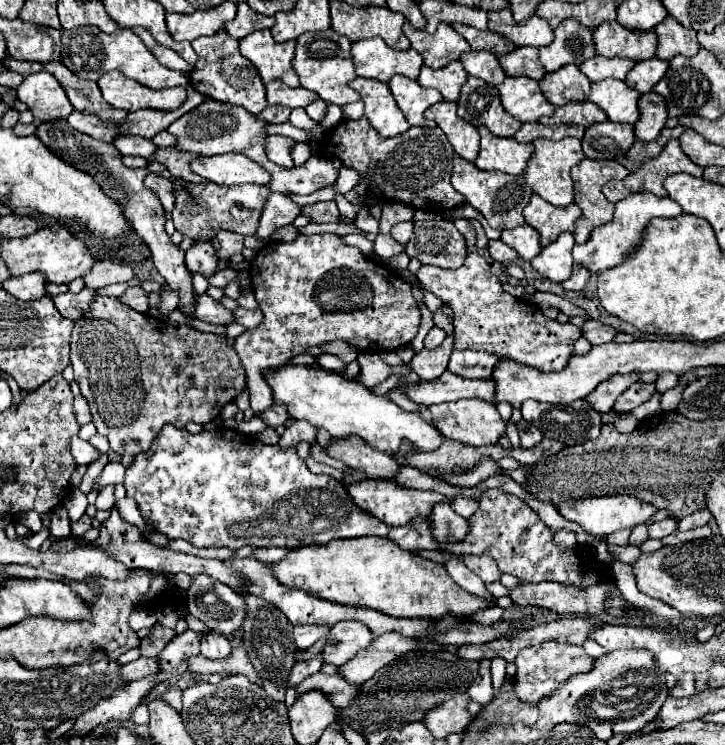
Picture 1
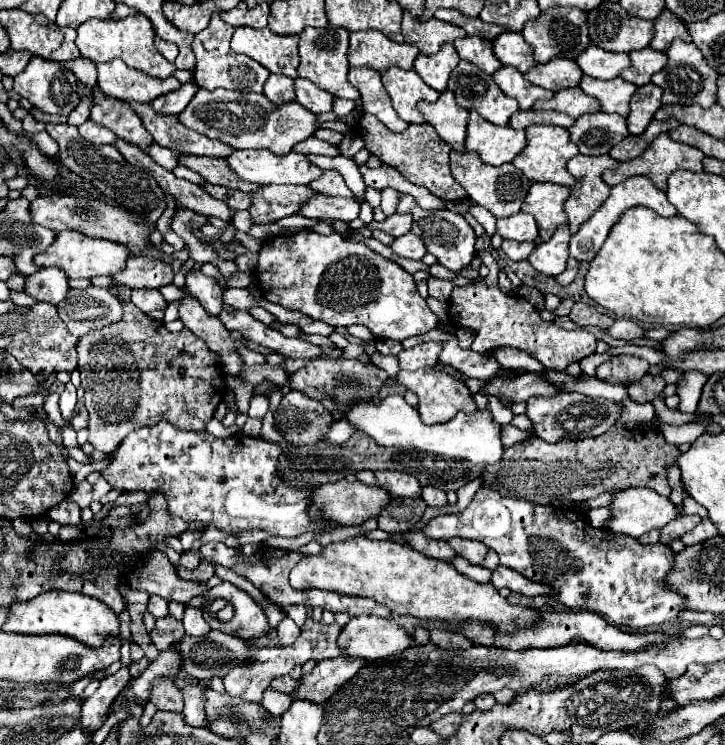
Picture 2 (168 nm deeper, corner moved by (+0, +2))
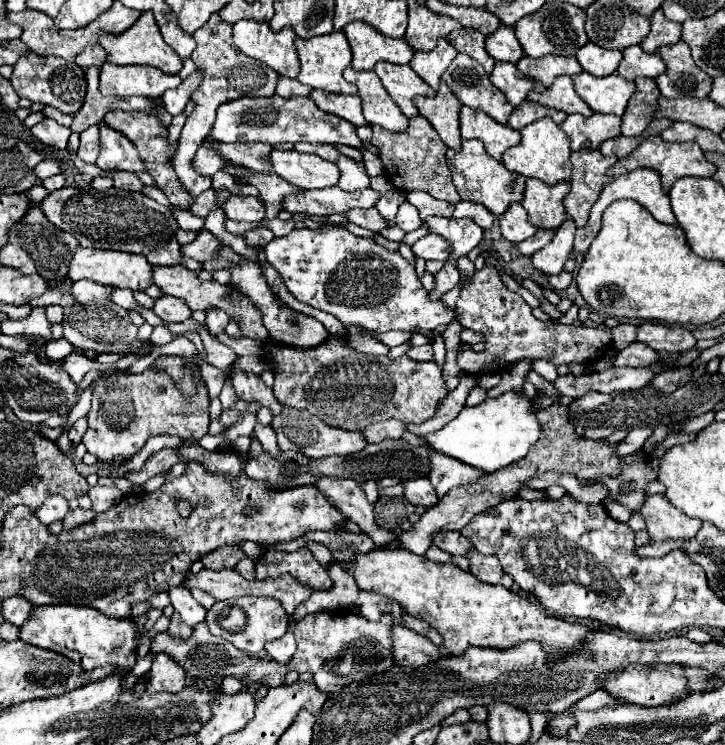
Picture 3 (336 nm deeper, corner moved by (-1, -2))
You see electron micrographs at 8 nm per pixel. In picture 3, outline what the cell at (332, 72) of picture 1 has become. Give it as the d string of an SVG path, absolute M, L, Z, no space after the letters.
M331 32L327 36L317 36L317 38L297 38L295 40L299 62L301 62L301 72L297 76L299 82L309 84L311 88L319 88L325 92L337 92L337 94L357 94L357 88L353 84L343 80L343 70L351 64L351 48L343 32Z

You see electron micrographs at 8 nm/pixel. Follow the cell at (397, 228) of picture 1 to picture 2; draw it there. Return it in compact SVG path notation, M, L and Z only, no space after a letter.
M392 214L384 222L373 220L367 225L367 228L371 231L375 229L384 230L386 234L398 238L398 236L404 236L410 230L410 226L412 226L412 216L410 214Z

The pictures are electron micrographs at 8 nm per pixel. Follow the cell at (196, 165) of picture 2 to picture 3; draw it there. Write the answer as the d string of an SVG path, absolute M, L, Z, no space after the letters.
M227 168L225 172L229 172L229 174L245 174L245 180L259 188L261 200L267 206L267 218L269 220L279 216L281 200L285 196L289 196L293 192L303 192L301 188L293 188L293 184L289 184L287 180L281 180L279 176L273 176L273 174L263 174L263 172L253 172L253 170L233 170L233 168Z

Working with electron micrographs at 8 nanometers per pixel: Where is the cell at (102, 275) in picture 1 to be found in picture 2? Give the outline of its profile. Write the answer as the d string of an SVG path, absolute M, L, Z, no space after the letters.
M132 256L124 270L116 272L112 280L130 290L134 288L160 288L164 284L172 284L172 268L158 258L152 256Z

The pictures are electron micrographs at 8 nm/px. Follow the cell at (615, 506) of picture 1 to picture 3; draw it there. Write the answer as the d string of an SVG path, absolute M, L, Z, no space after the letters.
M653 494L645 500L641 514L647 522L647 532L651 540L689 540L701 528L701 520L685 516L681 510L673 508L665 496Z

